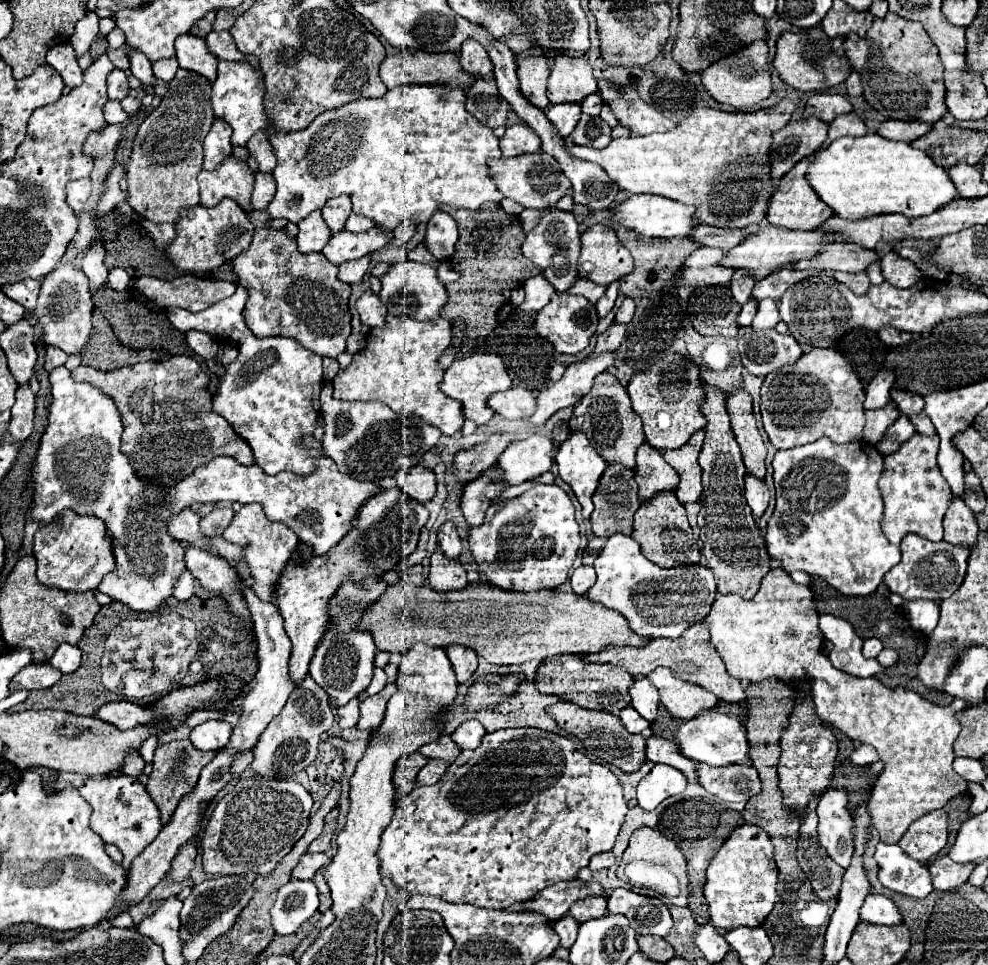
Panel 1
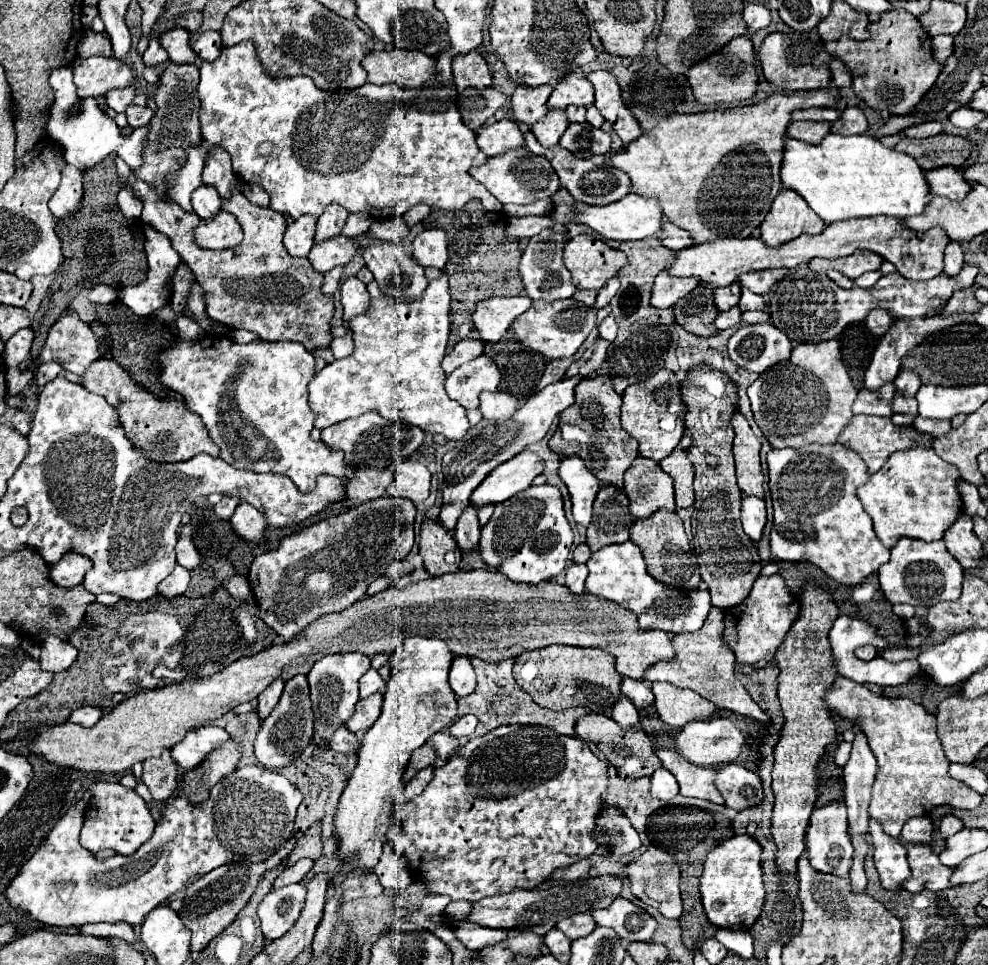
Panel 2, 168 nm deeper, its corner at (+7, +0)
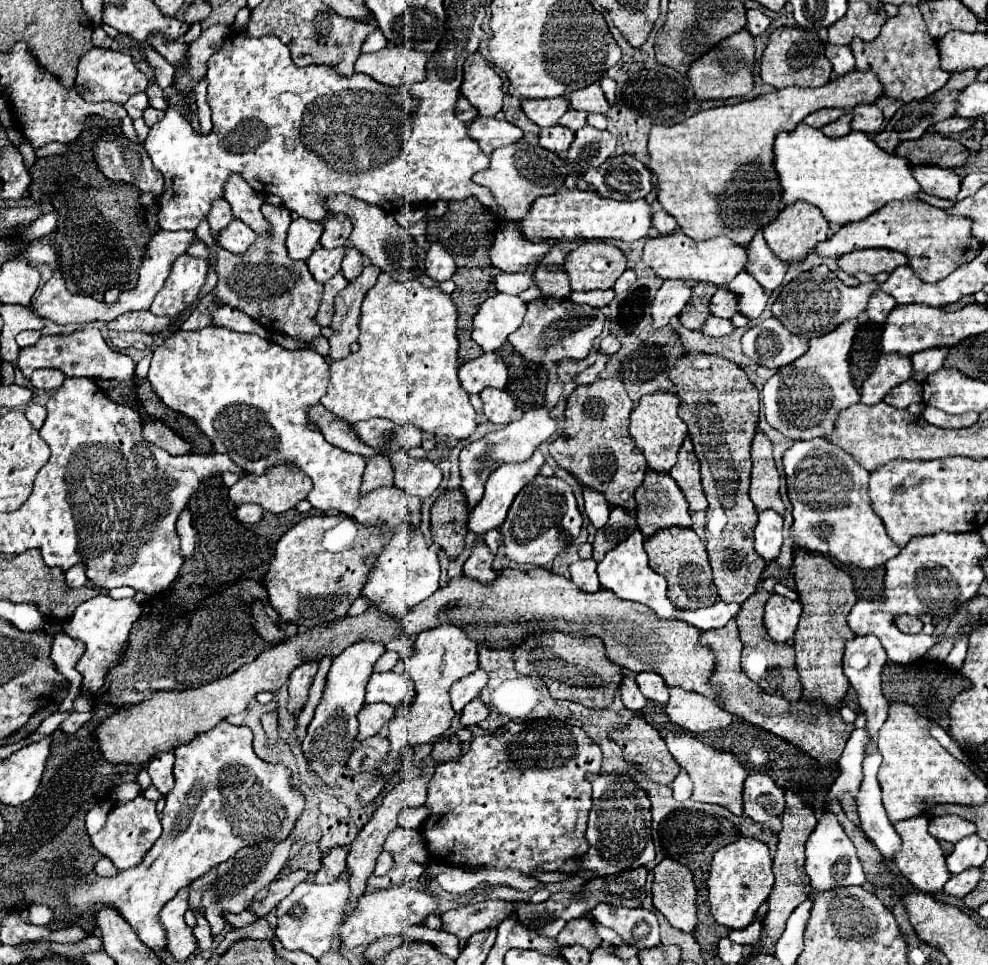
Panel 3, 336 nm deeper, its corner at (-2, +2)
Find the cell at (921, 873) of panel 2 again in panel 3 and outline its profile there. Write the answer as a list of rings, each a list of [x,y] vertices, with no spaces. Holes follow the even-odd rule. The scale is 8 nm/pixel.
[[[925,815],[919,817],[911,817],[905,821],[897,821],[895,823],[895,831],[901,835],[903,839],[903,847],[899,853],[895,853],[893,861],[897,871],[919,891],[923,893],[939,893],[945,885],[945,881],[951,877],[947,863],[945,863],[945,855],[939,847],[939,841],[931,837],[931,833],[927,831],[927,823],[929,819]]]

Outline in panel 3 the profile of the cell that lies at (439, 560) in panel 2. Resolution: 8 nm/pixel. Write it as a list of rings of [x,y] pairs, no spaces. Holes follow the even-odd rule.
[[[461,491],[441,493],[431,507],[431,537],[433,543],[441,547],[441,551],[455,559],[461,555],[465,547],[467,535],[467,513],[465,497]]]

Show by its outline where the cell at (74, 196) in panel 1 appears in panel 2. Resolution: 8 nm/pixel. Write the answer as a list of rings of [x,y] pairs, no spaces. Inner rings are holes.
[[[64,165],[60,189],[56,189],[56,193],[48,203],[52,217],[60,219],[62,215],[74,211],[74,207],[78,207],[80,197],[82,197],[82,171],[78,171],[72,165]]]

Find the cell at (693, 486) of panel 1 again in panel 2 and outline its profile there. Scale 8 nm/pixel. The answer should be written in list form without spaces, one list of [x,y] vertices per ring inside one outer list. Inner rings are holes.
[[[684,435],[678,447],[660,461],[660,467],[664,473],[668,473],[674,479],[674,489],[676,489],[676,505],[678,507],[690,507],[694,503],[694,467],[686,455],[686,449],[690,447],[692,439],[690,435]]]

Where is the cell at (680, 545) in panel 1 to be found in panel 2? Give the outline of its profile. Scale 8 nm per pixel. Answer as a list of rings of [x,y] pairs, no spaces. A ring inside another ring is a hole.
[[[658,511],[658,515],[652,515],[650,519],[634,521],[634,525],[630,527],[630,541],[634,541],[640,547],[644,561],[648,565],[648,571],[656,581],[672,589],[690,589],[690,591],[698,589],[700,567],[690,547],[690,541],[684,533],[682,519],[676,513]]]

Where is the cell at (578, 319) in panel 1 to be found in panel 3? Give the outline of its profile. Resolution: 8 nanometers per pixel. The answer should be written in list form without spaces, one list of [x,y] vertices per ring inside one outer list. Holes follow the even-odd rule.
[[[539,297],[531,303],[527,303],[527,315],[521,323],[521,327],[511,333],[509,341],[511,345],[527,359],[533,363],[547,363],[547,361],[561,361],[565,357],[569,359],[585,359],[593,347],[593,339],[603,331],[605,325],[605,315],[597,309],[597,307],[589,307],[589,305],[575,305],[571,299],[547,299],[547,297]]]

